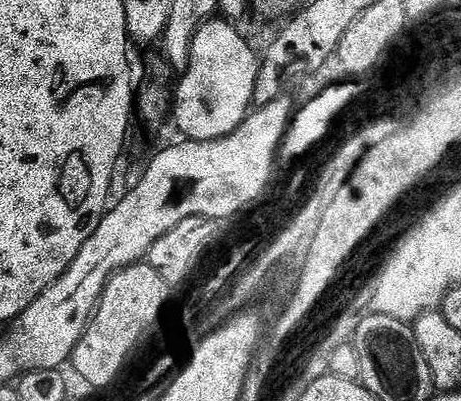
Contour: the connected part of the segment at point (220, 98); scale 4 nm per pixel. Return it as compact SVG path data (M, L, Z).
M214 17L204 23L195 33L189 64L180 72L181 84L175 87L175 102L171 107L172 122L177 122L177 127L182 131L185 139L195 141L211 141L227 137L250 114L255 100L255 81L259 66L258 52L249 48L249 43L236 31L232 22L221 17Z

